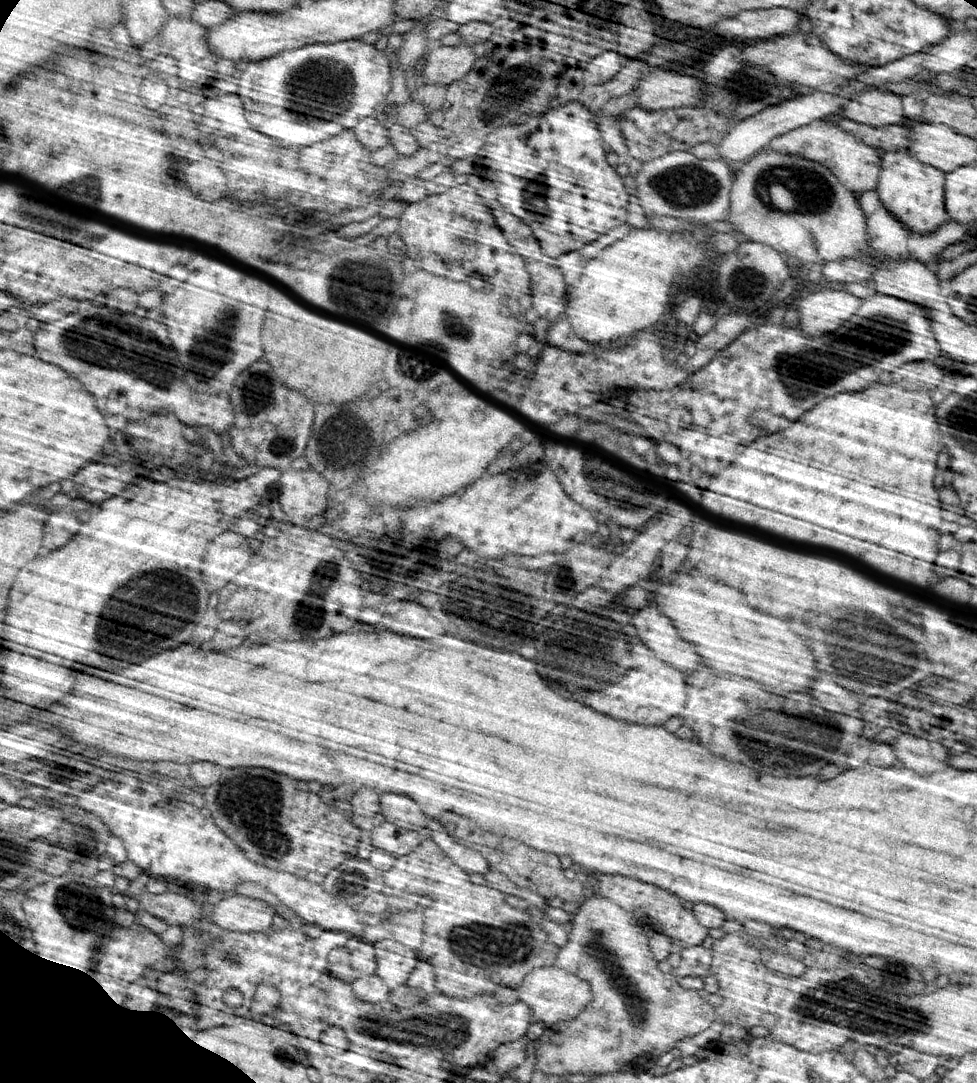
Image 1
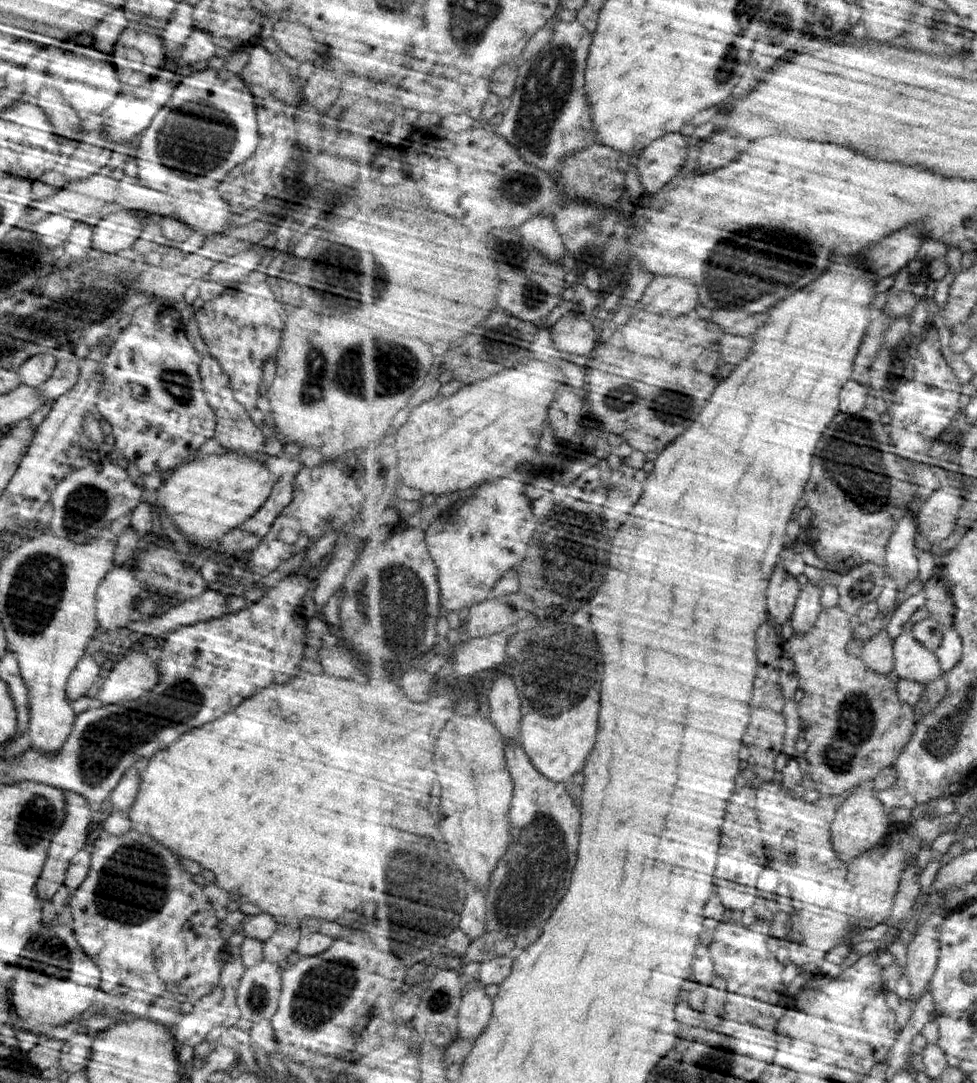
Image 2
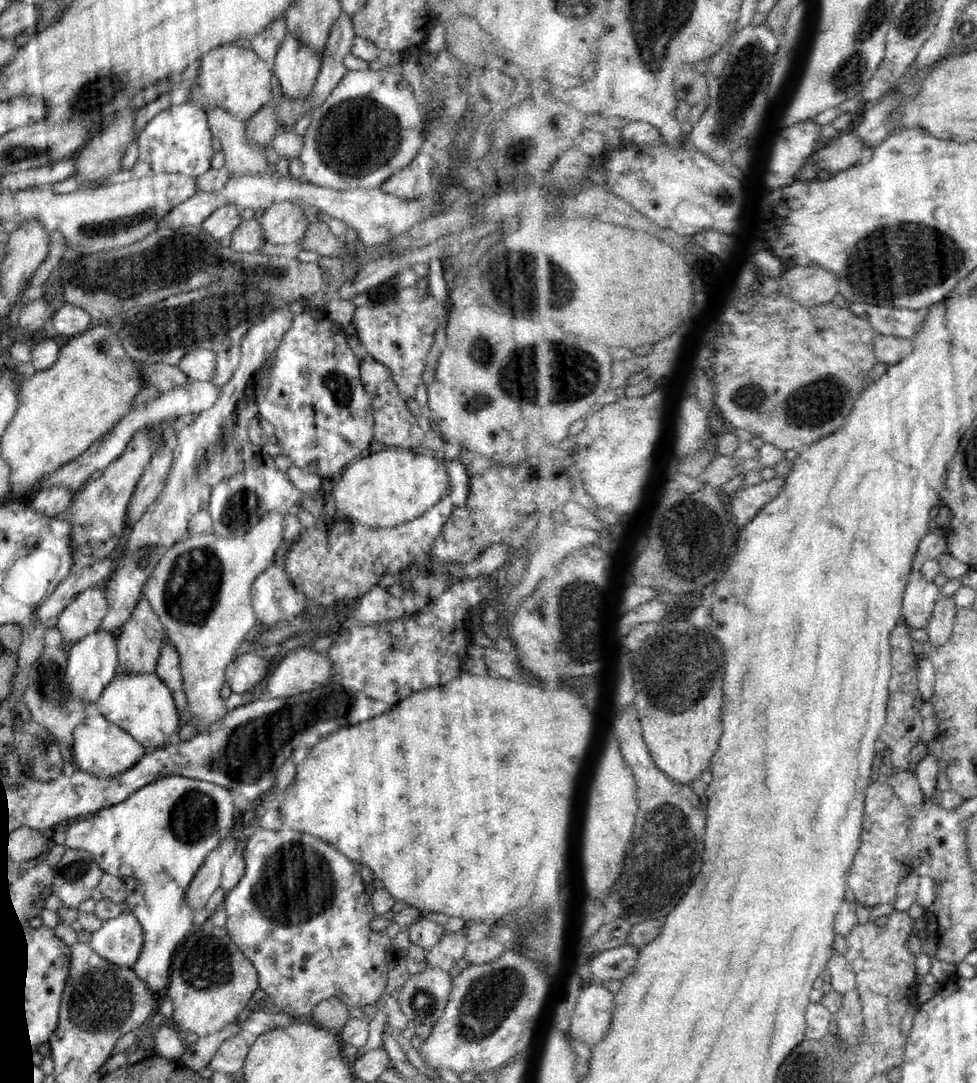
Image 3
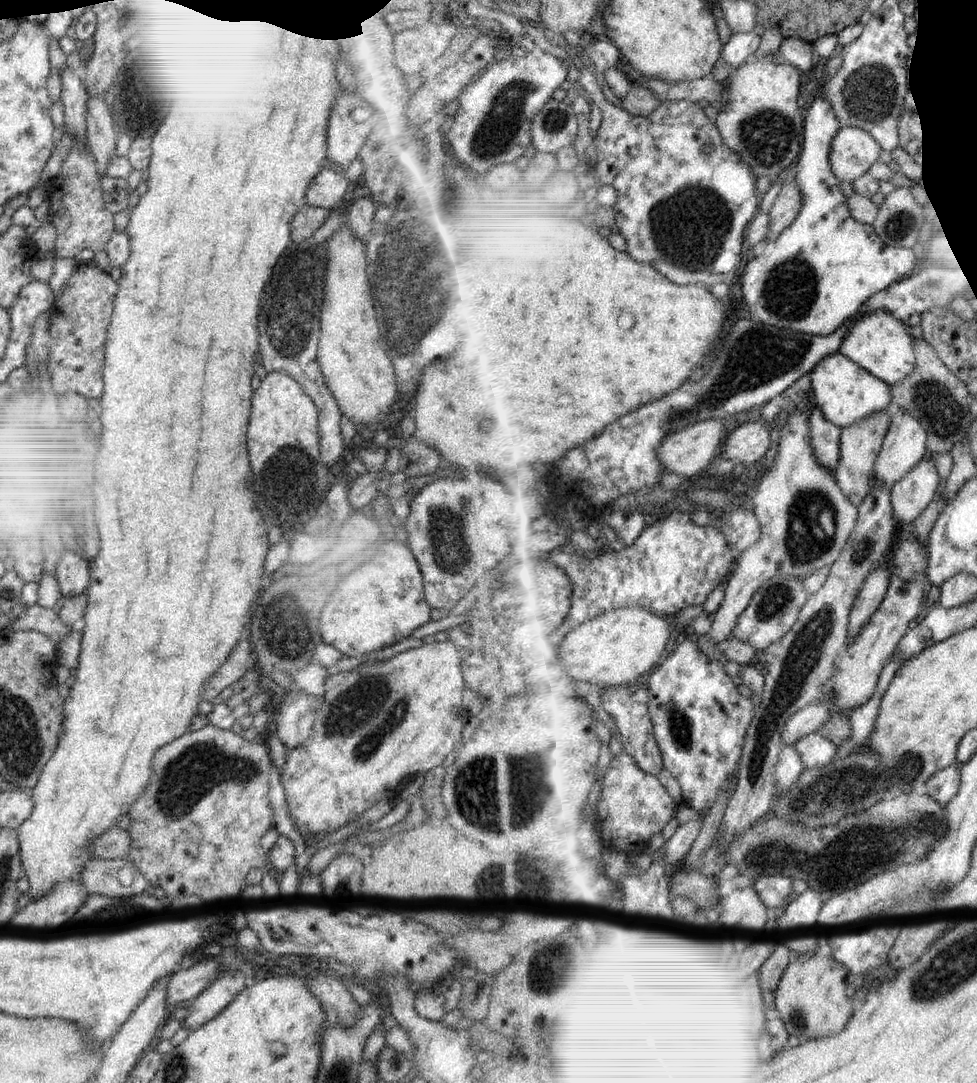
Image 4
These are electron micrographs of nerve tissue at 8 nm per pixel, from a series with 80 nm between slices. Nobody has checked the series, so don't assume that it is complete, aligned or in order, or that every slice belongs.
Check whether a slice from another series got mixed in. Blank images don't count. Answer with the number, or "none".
none

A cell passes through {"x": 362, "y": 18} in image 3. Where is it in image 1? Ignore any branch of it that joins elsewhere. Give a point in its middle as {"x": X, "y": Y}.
{"x": 178, "y": 38}

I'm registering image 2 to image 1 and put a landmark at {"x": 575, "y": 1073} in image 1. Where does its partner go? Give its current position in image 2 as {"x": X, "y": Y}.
{"x": 911, "y": 871}

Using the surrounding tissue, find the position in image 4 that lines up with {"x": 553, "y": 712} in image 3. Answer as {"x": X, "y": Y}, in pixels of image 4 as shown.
{"x": 468, "y": 447}

